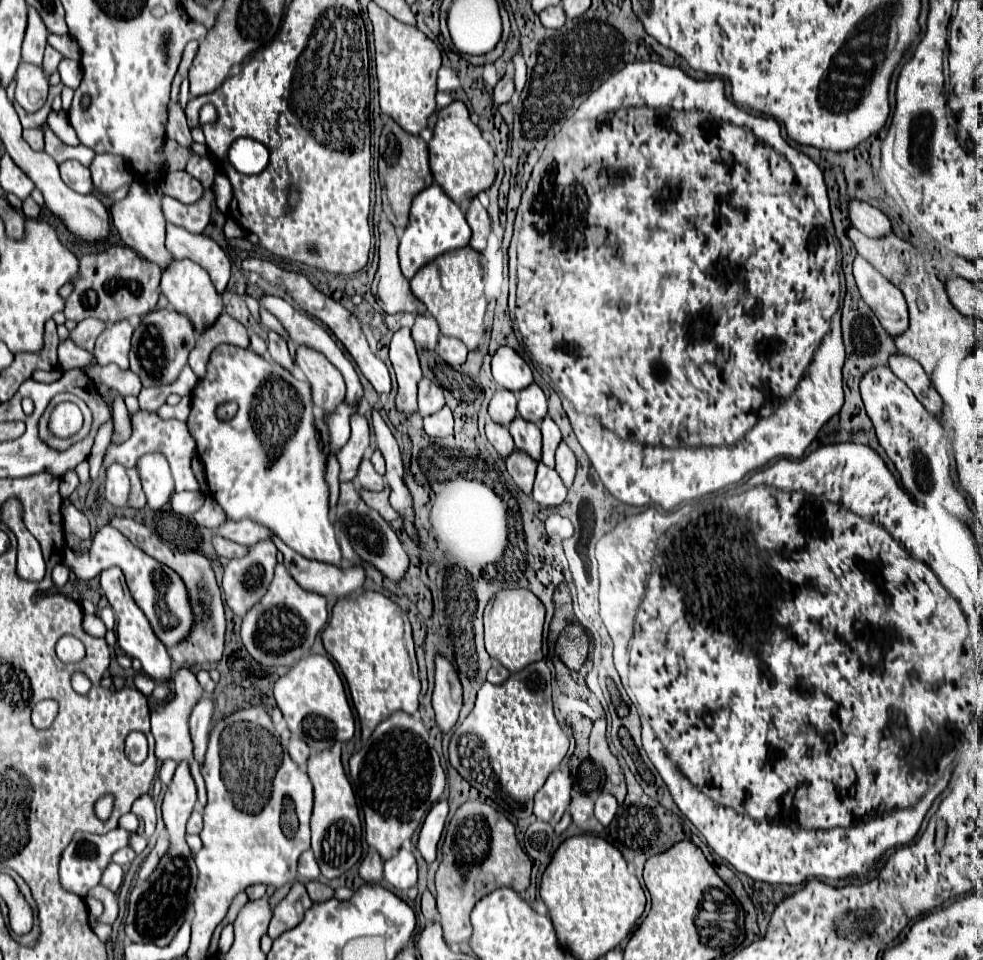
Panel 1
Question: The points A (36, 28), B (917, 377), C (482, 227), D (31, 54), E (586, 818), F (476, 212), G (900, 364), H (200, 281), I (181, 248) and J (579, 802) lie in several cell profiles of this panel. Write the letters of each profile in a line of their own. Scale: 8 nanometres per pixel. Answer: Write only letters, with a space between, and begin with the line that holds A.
A D
B G
C F
E J
H
I

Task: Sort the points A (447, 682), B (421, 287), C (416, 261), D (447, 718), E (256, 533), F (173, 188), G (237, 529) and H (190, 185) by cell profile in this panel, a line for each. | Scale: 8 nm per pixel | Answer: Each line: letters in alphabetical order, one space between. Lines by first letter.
A D
B
C
E G
F H

